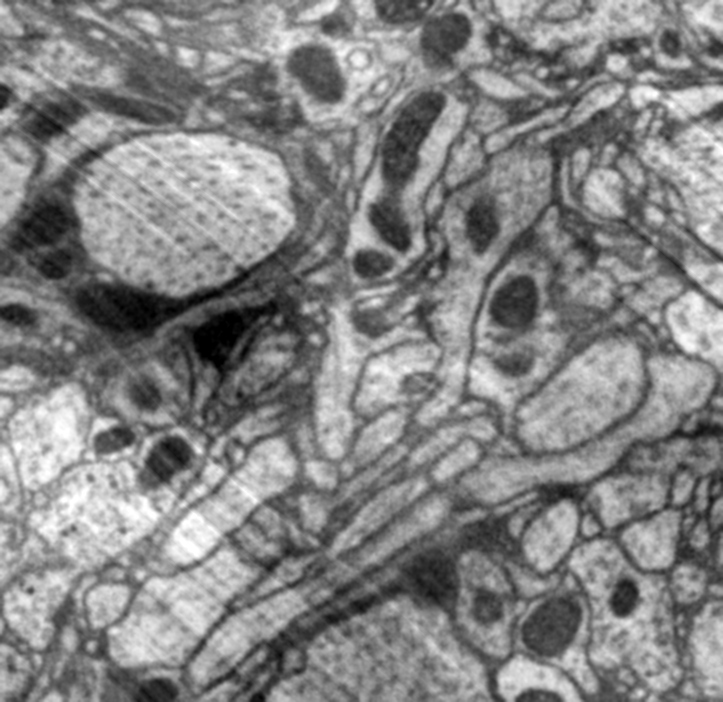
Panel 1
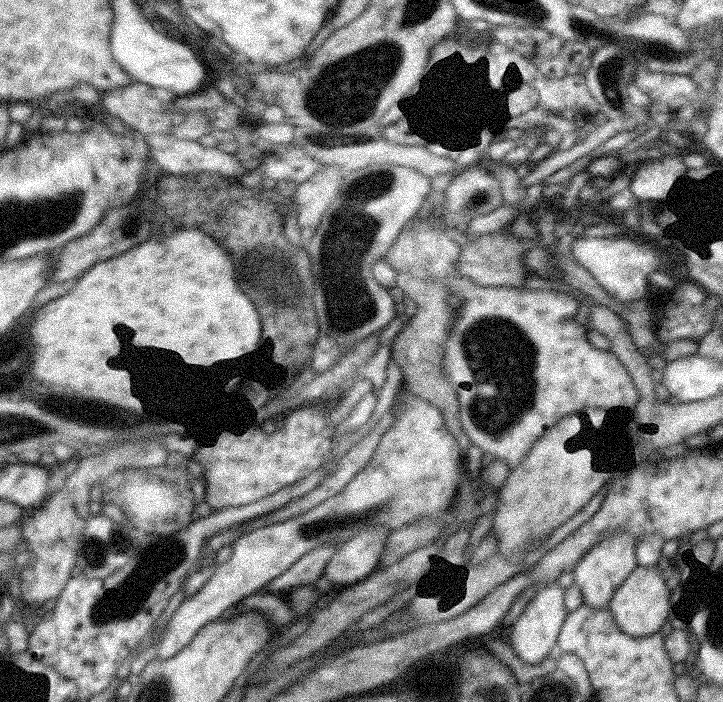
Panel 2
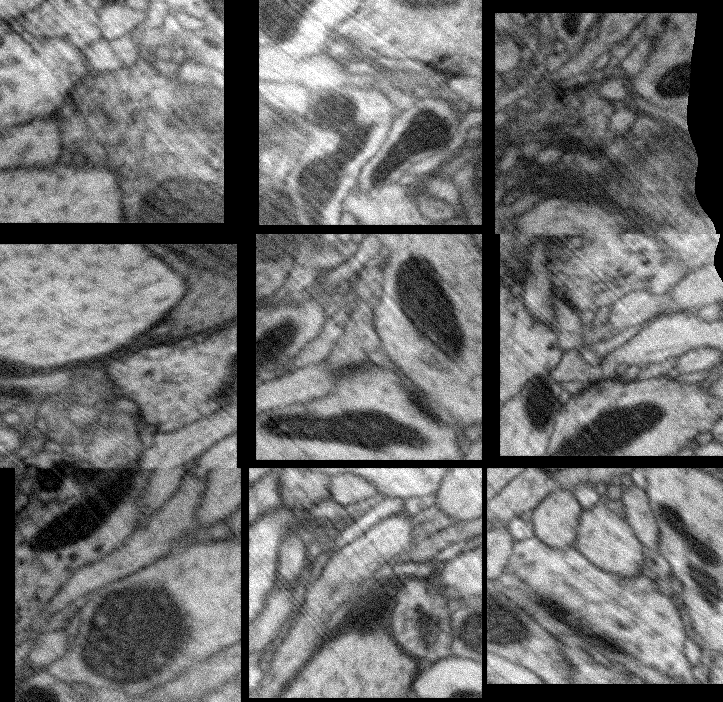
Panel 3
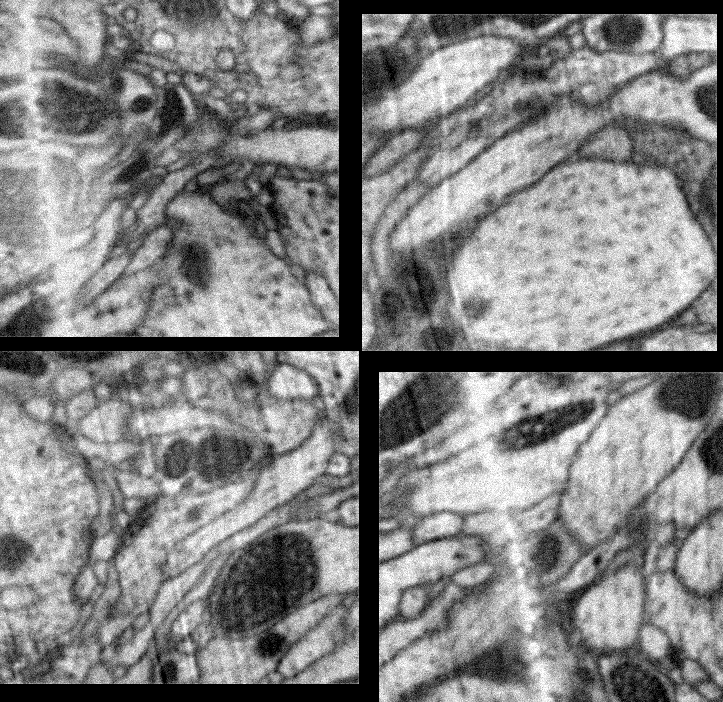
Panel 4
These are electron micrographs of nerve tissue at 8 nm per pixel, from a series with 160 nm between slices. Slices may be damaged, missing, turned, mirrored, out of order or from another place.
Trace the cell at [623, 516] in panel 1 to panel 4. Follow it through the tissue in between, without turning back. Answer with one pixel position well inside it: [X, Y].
[707, 555]

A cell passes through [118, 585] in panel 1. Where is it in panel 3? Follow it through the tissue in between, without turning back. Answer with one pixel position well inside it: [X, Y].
[47, 648]

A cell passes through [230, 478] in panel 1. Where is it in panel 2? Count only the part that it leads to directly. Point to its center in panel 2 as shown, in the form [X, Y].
[416, 469]

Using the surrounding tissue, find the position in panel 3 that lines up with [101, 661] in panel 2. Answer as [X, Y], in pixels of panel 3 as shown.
[48, 581]

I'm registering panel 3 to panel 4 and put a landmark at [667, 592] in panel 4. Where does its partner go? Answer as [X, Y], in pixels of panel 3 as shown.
[529, 555]

